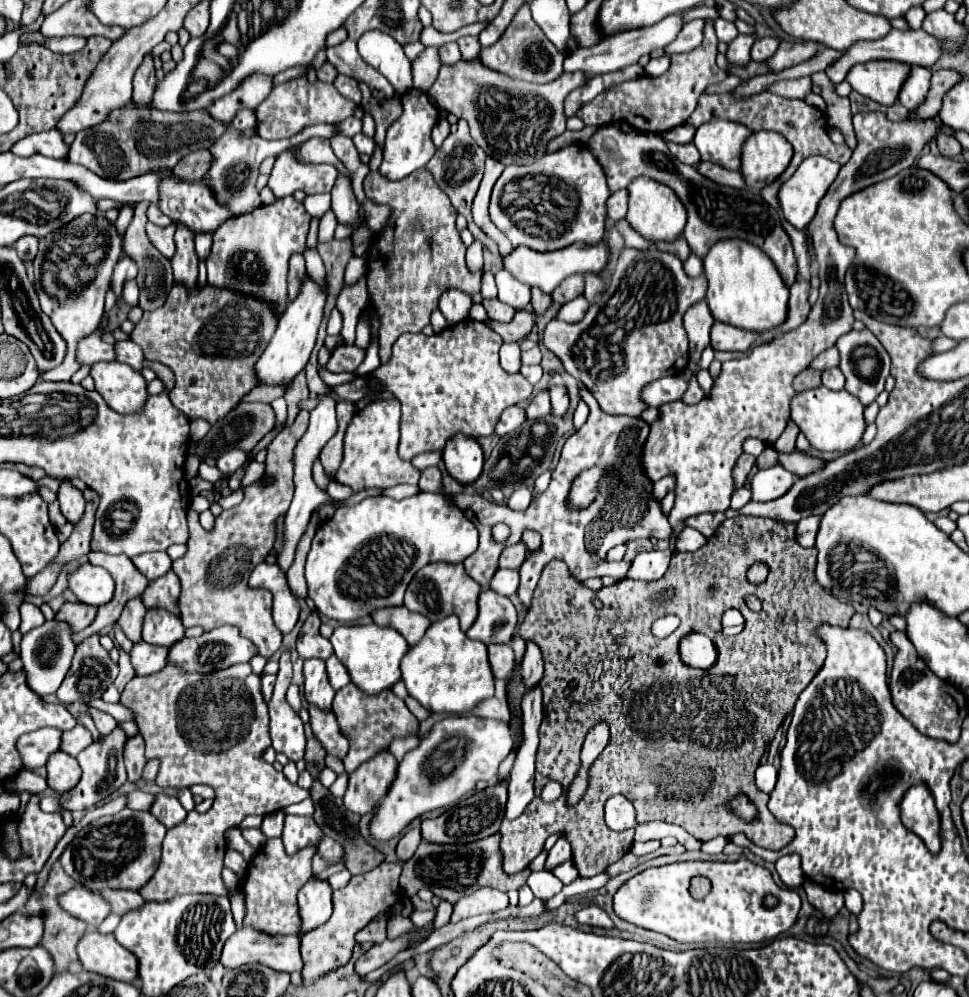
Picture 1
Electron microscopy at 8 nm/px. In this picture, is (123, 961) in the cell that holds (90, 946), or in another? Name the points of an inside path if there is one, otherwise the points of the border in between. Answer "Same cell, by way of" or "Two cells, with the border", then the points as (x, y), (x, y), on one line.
Same cell, by way of (105, 958)

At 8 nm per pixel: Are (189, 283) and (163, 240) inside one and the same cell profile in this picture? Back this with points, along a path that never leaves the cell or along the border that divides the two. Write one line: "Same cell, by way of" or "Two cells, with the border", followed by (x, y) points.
Two cells, with the border (170, 259), (173, 258), (176, 252), (176, 244), (174, 239), (176, 227)

